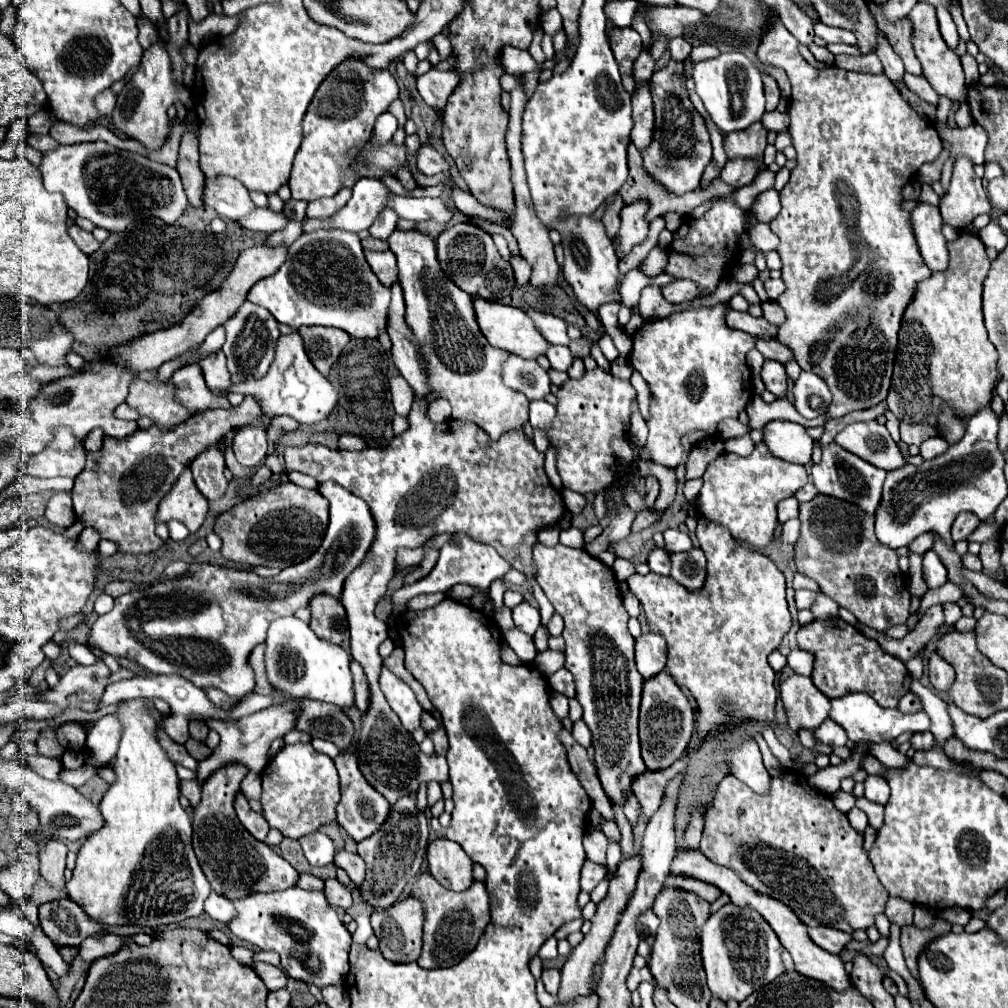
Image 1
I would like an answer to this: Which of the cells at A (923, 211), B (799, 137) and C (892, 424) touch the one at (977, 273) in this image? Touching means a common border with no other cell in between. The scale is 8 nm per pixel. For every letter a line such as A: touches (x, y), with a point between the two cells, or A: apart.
A: touches (948, 260)
B: touches (899, 330)
C: touches (897, 419)

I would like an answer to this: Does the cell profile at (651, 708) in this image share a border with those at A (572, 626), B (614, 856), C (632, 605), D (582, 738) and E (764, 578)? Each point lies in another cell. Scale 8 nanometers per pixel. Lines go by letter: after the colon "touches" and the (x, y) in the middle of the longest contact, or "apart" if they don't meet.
A: touches (638, 727)
B: apart
C: apart
D: apart
E: touches (673, 678)

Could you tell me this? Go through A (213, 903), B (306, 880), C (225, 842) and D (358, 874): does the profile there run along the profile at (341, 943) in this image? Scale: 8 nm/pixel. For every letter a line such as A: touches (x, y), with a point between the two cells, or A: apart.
A: touches (235, 912)
B: touches (309, 889)
C: touches (264, 891)
D: apart

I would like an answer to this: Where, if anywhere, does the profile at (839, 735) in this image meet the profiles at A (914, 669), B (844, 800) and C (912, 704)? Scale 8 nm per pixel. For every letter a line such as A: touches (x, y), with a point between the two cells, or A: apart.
A: apart
B: apart
C: apart

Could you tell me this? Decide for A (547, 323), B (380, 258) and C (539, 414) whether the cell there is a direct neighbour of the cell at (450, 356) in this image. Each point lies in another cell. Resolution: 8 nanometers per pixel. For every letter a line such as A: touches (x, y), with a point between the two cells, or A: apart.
A: apart
B: touches (396, 263)
C: touches (528, 411)

